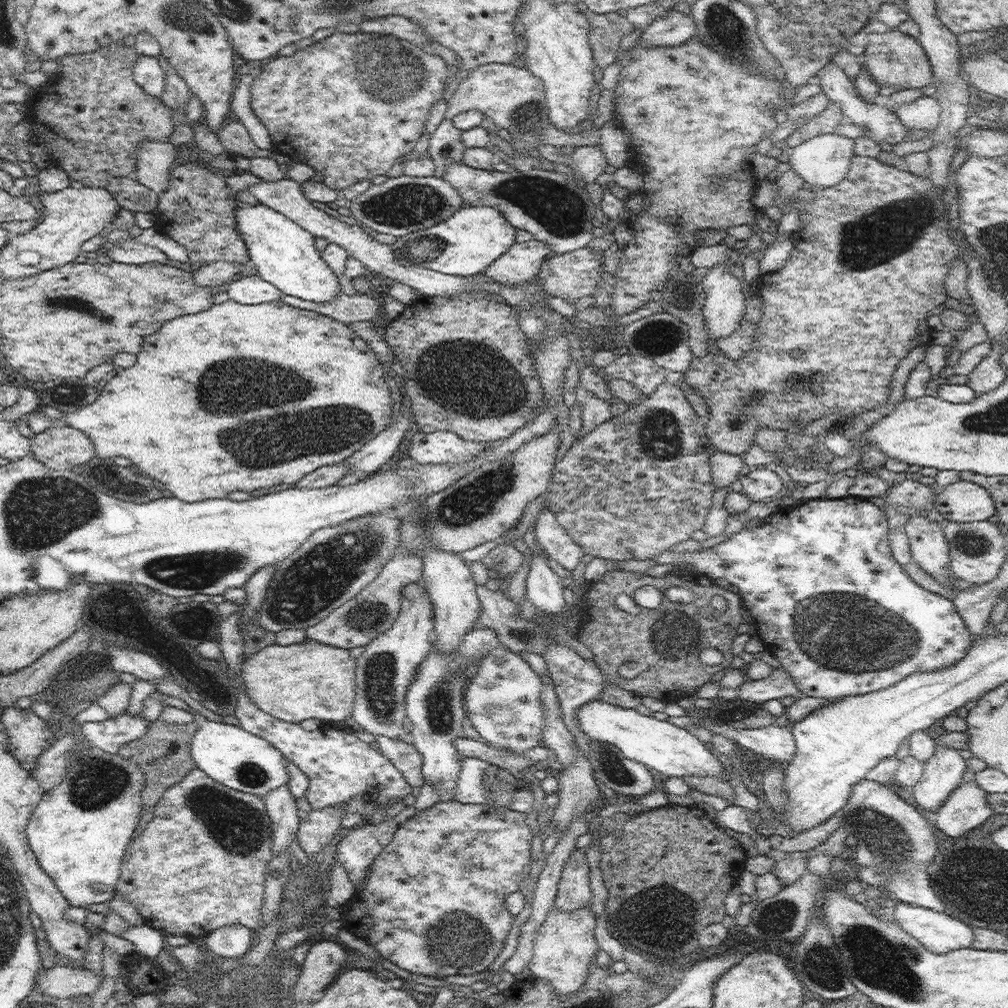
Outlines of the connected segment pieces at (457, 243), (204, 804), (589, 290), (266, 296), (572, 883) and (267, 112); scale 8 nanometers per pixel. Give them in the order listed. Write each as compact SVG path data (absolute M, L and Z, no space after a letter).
M465 205L433 227L398 236L391 245L396 260L447 275L475 278L498 260L516 242L517 228L493 206Z
M193 768L178 784L172 785L160 797L154 807L154 820L149 822L140 835L131 840L125 850L121 874L116 885L116 894L128 899L130 905L142 915L144 921L154 929L164 931L168 935L184 936L188 938L204 938L214 930L228 925L242 925L254 931L260 927L264 903L264 890L266 886L265 872L268 862L274 855L271 849L272 821L265 809L264 799L247 792L240 792L210 779L209 776L198 768Z
M586 246L546 259L541 264L536 279L540 282L541 289L548 296L558 296L564 300L567 299L568 302L575 305L579 298L584 298L584 296L590 296L595 293L601 274L604 272L601 264L601 255Z
M260 275L230 281L227 293L230 299L246 305L277 301L285 296L273 284L262 280Z
M587 848L576 849L562 870L558 895L554 908L562 912L576 912L584 906L591 906L593 893L590 889L590 866L586 860Z
M334 31L331 36L315 41L312 46L295 52L290 57L280 56L264 65L258 78L254 78L251 84L251 107L254 114L271 134L274 150L291 156L292 159L298 158L302 163L310 165L316 170L316 174L324 176L322 184L326 184L328 188L332 188L332 190L336 190L338 194L341 194L344 189L360 183L362 180L372 180L375 176L386 174L396 164L396 159L399 156L412 152L419 138L426 132L424 125L425 121L428 120L428 111L434 106L435 102L442 98L445 84L448 83L446 79L451 70L451 67L440 56L437 56L434 51L418 47L391 34L362 31L349 34Z

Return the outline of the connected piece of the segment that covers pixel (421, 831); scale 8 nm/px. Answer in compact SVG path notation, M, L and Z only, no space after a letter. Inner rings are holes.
M454 800L448 802L438 801L434 806L407 818L406 822L403 822L395 832L394 838L374 859L374 863L369 868L368 876L359 886L359 891L342 906L341 921L343 922L343 928L374 947L385 959L391 960L400 968L410 974L416 974L416 976L421 974L422 976L433 976L434 978L446 978L446 976L456 974L468 976L484 972L484 970L490 968L496 957L501 954L515 920L515 916L505 906L506 897L520 891L522 881L530 874L532 865L530 844L532 844L534 834L532 819L533 817L524 812L506 809L503 815L499 815L489 804L462 804Z

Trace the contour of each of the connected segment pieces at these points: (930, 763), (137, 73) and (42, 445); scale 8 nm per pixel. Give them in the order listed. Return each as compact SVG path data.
M936 746L934 754L925 762L923 777L911 788L915 805L922 811L938 811L950 793L963 782L962 776L966 771L966 759L958 753L958 749Z
M140 55L133 63L133 75L135 81L152 96L161 98L166 77L160 61L156 57Z
M52 425L30 441L30 453L52 471L64 471L84 465L95 458L94 443L79 429Z

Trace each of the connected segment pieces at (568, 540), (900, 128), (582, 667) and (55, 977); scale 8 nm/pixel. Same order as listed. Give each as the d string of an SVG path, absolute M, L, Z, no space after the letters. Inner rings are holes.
M551 509L542 510L532 531L536 533L537 543L543 546L549 558L572 572L587 557L582 547L564 531L556 518L557 515Z
M830 67L828 72L815 77L814 79L821 87L828 98L836 101L845 116L847 122L852 122L862 128L864 136L874 139L877 143L888 142L888 144L894 145L898 142L904 142L906 136L908 136L909 128L898 118L897 113L893 113L886 107L881 107L873 102L865 101L858 89L855 87L854 81L848 78L848 75L838 67Z
M558 641L548 643L543 658L548 665L550 678L555 684L566 726L571 733L579 735L579 724L574 721L577 716L577 708L596 699L601 690L605 686L612 686L612 683L608 682L608 678L597 667L595 661L582 658L574 649Z
M54 965L40 970L35 978L38 992L56 999L74 999L91 995L102 982L102 976L89 968L77 969L66 965Z

